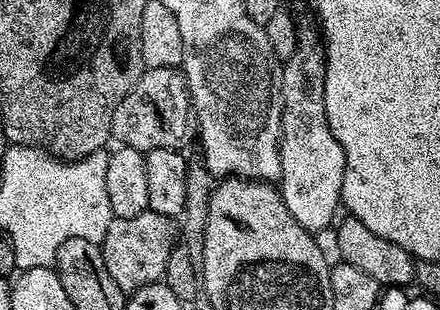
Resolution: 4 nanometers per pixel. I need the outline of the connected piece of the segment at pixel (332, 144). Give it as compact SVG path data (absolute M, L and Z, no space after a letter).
M314 26L311 27L299 27L295 51L282 64L279 156L285 205L306 231L314 233L332 226L335 210L340 210L345 153L341 145L337 145L337 137L333 137L325 117L325 65L321 35Z

